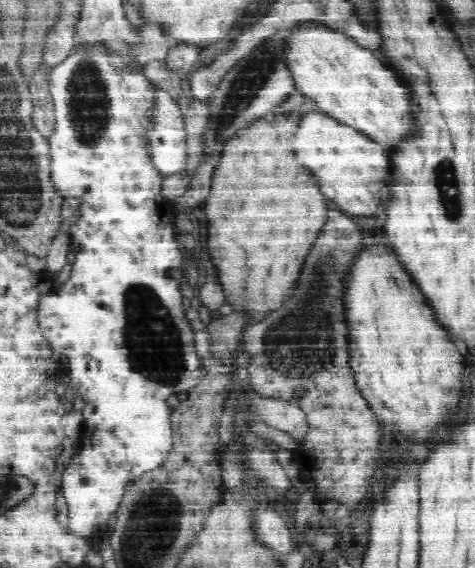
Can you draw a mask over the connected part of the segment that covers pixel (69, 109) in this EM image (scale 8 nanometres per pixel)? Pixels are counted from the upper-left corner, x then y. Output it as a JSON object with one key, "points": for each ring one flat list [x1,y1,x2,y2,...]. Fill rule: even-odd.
{"points":[[105,47,76,49,63,63,56,65,49,76,49,89,53,96,56,115,56,132,48,138,52,147,52,178,53,183,66,198,67,195,87,195,74,213,79,215,78,220,70,227,72,244,70,250,75,253,76,259,72,265,72,273,63,285,57,284,53,292,41,295,38,306,38,325,50,348,68,357,69,368,67,374,71,376,71,385,78,396,82,396,84,407,83,426,89,432,89,441,83,439,83,451,73,456,66,465,62,474,62,493,68,503,67,531,82,539,96,535,103,530,105,524,109,524,115,518,119,509,124,487,139,475,143,475,149,469,157,468,169,455,173,443,172,413,167,397,179,394,182,391,192,390,199,385,207,375,207,369,201,365,201,358,195,350,196,329,187,319,187,313,183,309,183,298,179,290,179,281,172,277,172,271,179,269,184,264,182,259,182,244,177,242,177,231,171,221,172,210,170,203,165,202,162,195,161,183,163,176,153,168,149,162,145,146,139,142,137,131,141,131,147,125,147,107,149,99,153,97,153,88,143,74,139,73,142,68,136,66,132,59,114,56,105,50]]}

